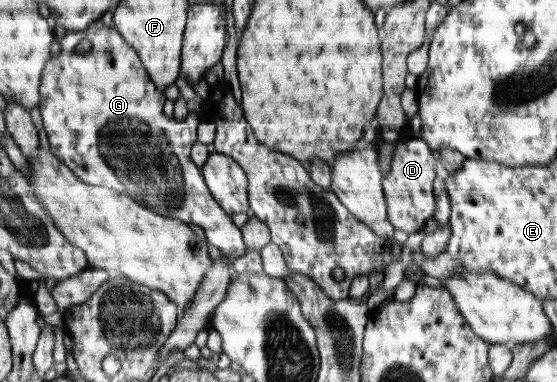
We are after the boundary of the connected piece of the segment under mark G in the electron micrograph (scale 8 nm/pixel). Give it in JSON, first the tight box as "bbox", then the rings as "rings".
{"bbox":[38,19,247,262],"rings":[[[100,19],[90,23],[90,26],[85,31],[66,31],[66,36],[59,43],[61,45],[60,54],[50,57],[49,63],[46,63],[45,71],[42,71],[41,99],[40,105],[38,105],[50,144],[50,150],[53,152],[53,155],[57,156],[59,160],[62,160],[66,166],[72,169],[75,175],[87,184],[114,188],[116,191],[137,200],[142,206],[158,212],[158,215],[172,219],[180,219],[182,223],[194,223],[194,225],[198,225],[198,227],[204,230],[208,243],[213,244],[214,247],[218,247],[221,253],[229,258],[231,262],[238,259],[238,257],[242,257],[242,255],[246,253],[247,247],[245,240],[242,239],[241,228],[238,228],[238,226],[232,222],[232,218],[225,212],[217,200],[213,199],[213,194],[209,190],[209,186],[205,183],[204,173],[202,173],[201,168],[193,162],[192,149],[194,142],[197,141],[196,128],[200,123],[200,119],[196,116],[196,113],[189,111],[184,121],[178,121],[170,115],[164,115],[164,111],[162,111],[162,107],[165,107],[164,101],[166,101],[164,93],[160,93],[160,91],[154,87],[152,79],[150,79],[148,73],[146,73],[145,64],[140,63],[140,56],[137,54],[137,51],[128,43],[125,43],[120,33],[115,29],[113,22],[108,26]]]}

